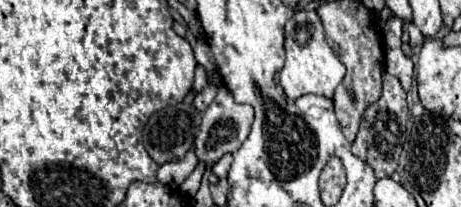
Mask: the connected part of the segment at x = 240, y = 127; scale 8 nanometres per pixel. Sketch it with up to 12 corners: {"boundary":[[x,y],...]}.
{"boundary":[[220,86],[194,140],[212,168],[248,138],[252,106]]}

